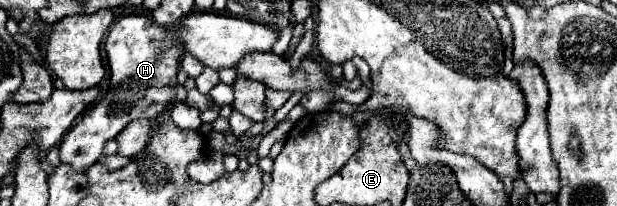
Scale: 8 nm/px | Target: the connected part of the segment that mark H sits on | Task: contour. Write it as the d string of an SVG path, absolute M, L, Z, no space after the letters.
M123 16L109 30L105 52L111 68L109 92L95 104L83 120L63 138L59 146L61 162L77 172L85 172L103 154L107 140L113 140L135 118L157 118L163 114L177 94L177 64L181 60L181 44L173 30L153 24L147 16Z

